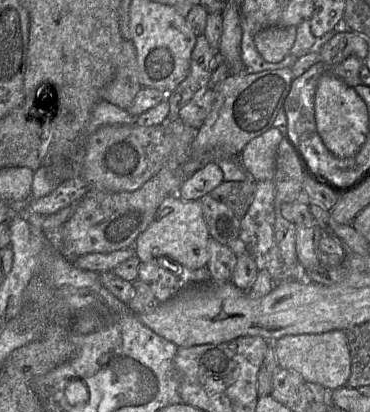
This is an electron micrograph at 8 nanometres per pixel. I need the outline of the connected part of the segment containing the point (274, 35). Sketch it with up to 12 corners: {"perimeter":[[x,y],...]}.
{"perimeter":[[269,27],[253,35],[260,55],[282,61],[296,27]]}

